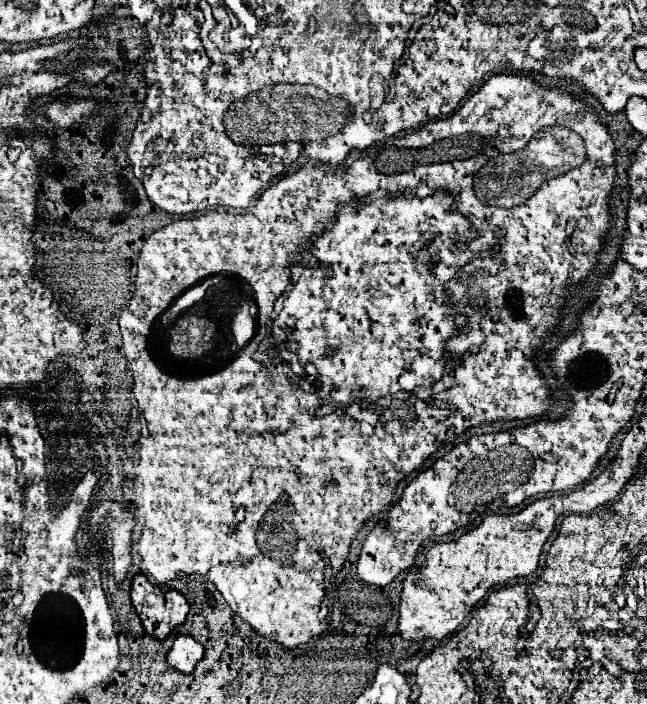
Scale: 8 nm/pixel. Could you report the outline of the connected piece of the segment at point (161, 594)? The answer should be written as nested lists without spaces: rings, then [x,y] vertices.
[[[136,574],[132,580],[130,598],[144,630],[154,638],[166,638],[186,620],[190,608],[178,590],[162,590],[150,584],[142,574]]]

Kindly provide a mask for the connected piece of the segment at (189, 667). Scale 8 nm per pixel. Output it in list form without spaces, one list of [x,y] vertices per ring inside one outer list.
[[[176,634],[174,644],[166,654],[166,664],[184,674],[190,674],[194,670],[196,662],[202,658],[202,654],[204,654],[202,644],[198,644],[192,636]]]

